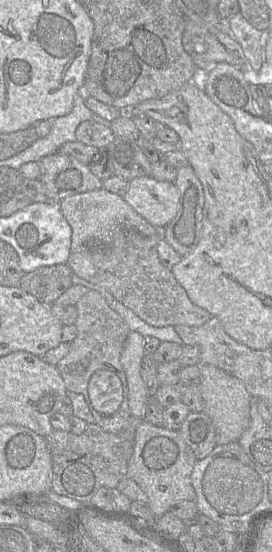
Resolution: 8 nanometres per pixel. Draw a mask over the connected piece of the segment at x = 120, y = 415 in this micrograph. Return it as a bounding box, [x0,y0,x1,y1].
[56,290,131,434]

